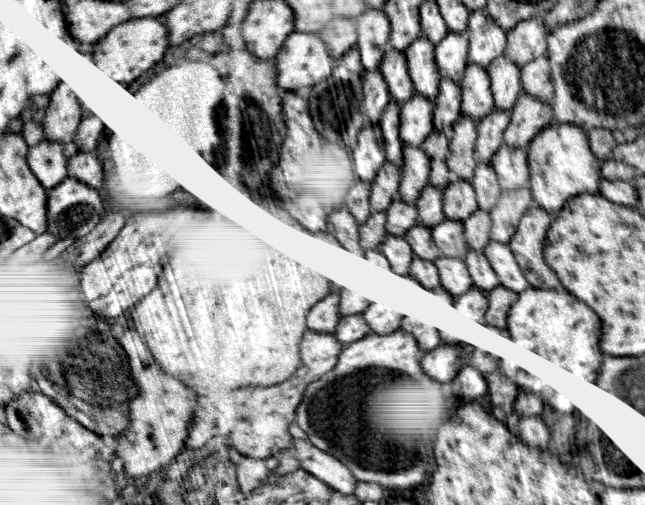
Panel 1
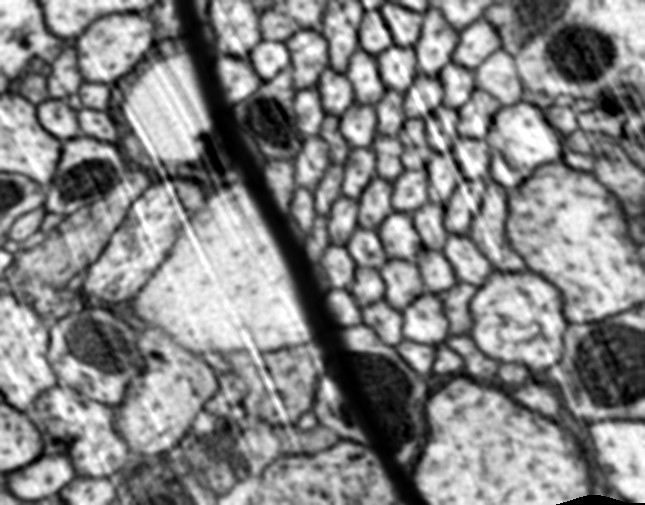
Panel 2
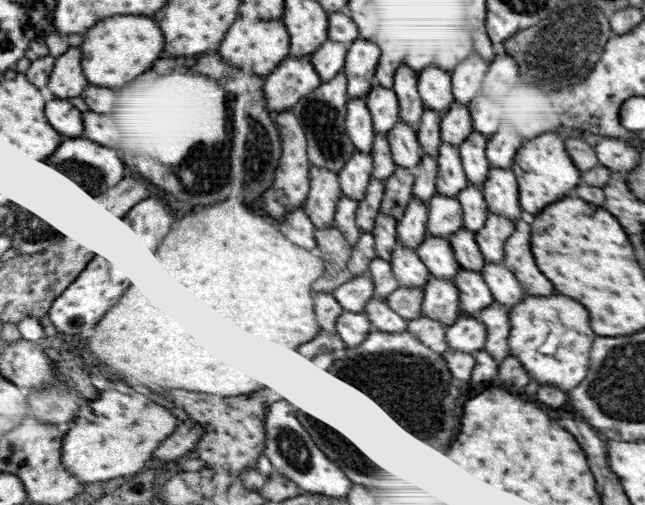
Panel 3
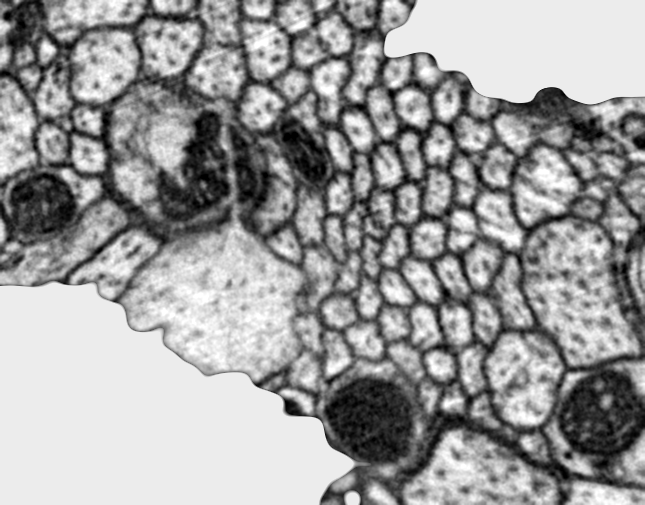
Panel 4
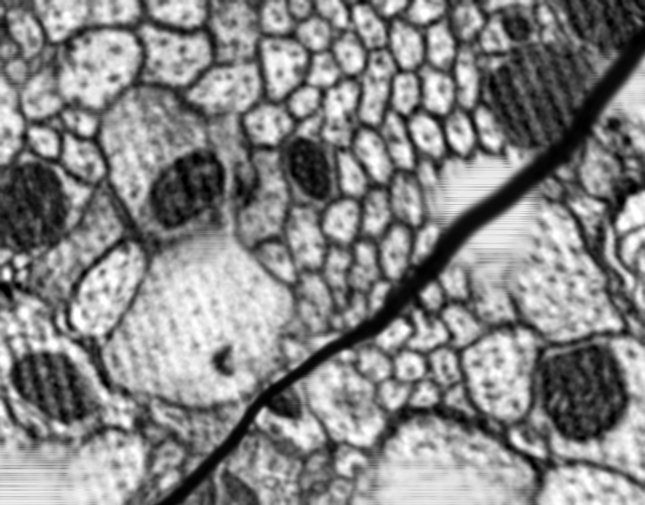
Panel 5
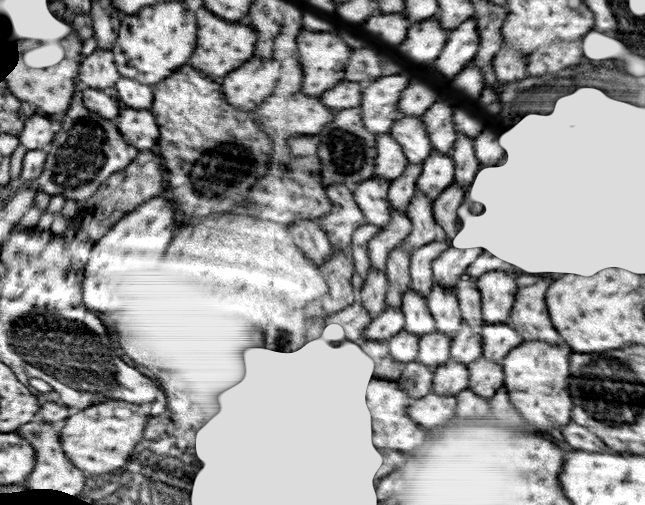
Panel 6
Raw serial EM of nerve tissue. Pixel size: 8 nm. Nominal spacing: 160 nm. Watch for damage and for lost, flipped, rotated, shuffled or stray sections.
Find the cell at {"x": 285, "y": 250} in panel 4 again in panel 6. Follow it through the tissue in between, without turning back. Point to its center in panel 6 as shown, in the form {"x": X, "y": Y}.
{"x": 311, "y": 237}

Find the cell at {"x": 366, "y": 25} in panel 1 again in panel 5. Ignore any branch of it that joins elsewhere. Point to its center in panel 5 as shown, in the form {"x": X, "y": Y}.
{"x": 340, "y": 104}

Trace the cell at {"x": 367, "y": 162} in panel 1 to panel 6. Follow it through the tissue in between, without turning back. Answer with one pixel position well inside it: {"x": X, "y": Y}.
{"x": 373, "y": 193}

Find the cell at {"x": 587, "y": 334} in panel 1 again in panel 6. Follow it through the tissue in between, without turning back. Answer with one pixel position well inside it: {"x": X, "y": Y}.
{"x": 538, "y": 376}

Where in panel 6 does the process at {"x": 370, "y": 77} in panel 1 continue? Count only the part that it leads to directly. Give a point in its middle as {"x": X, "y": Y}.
{"x": 392, "y": 162}

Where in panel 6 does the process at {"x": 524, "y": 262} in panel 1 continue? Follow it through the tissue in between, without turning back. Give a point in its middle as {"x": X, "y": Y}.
{"x": 531, "y": 317}

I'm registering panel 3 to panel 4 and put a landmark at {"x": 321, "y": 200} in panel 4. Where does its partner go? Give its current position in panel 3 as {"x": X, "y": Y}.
{"x": 328, "y": 193}

